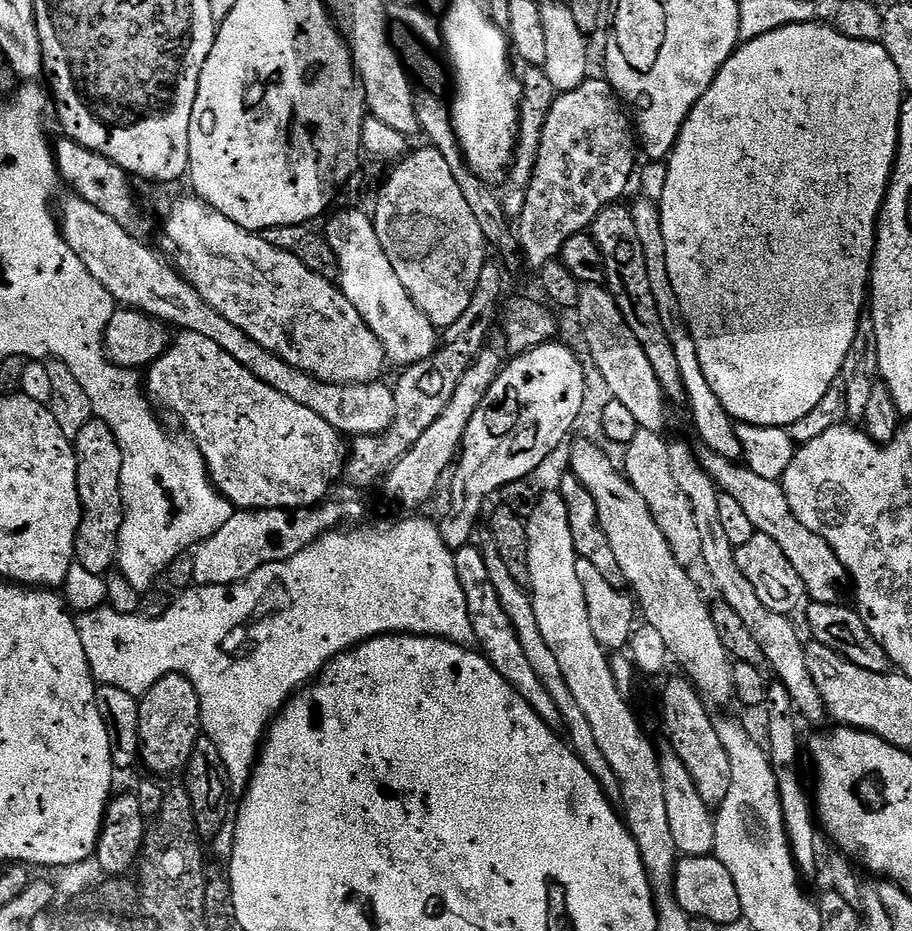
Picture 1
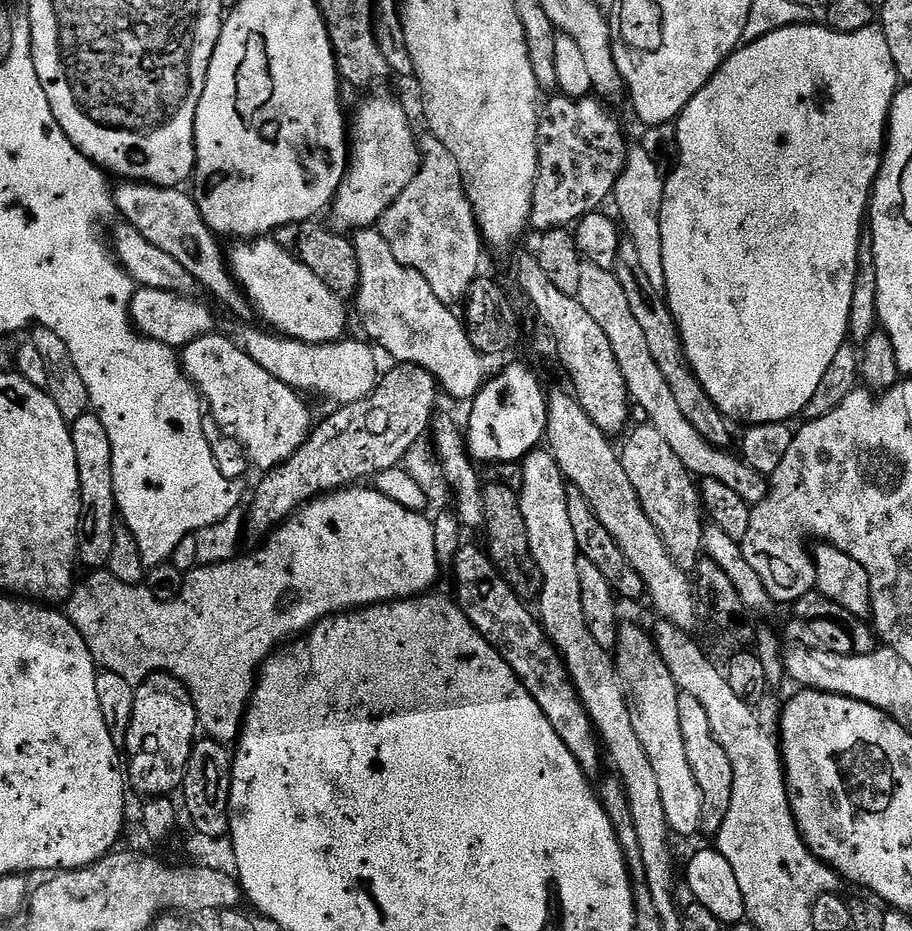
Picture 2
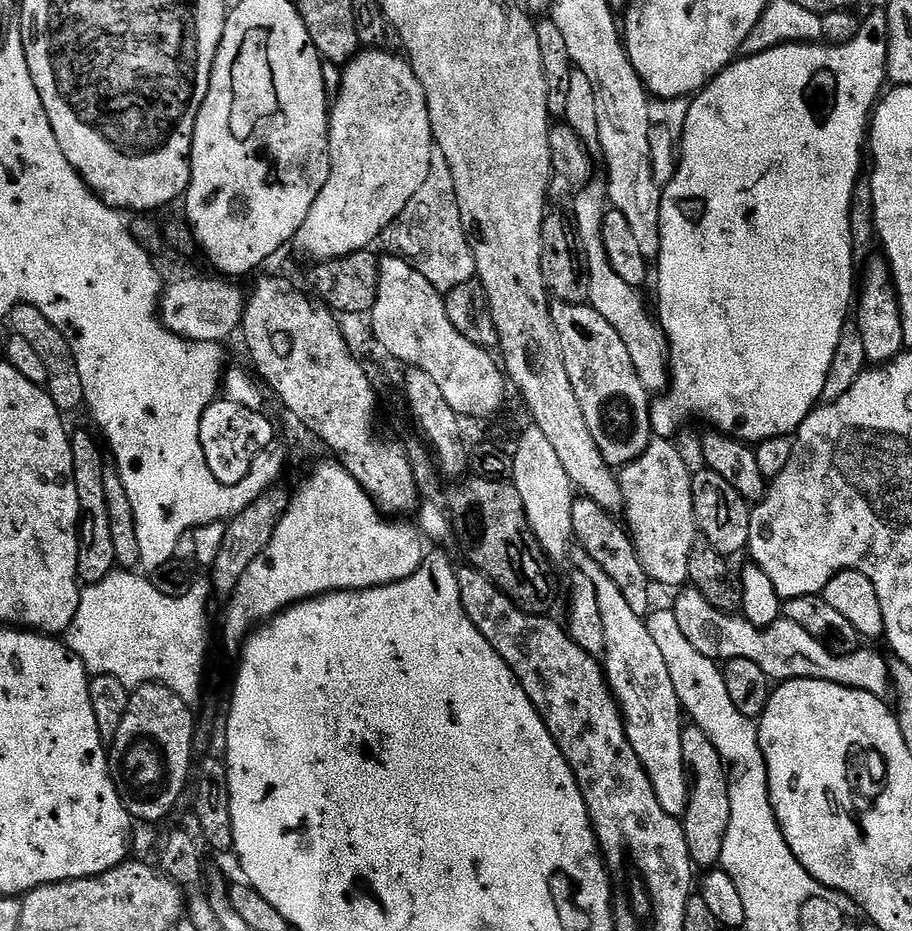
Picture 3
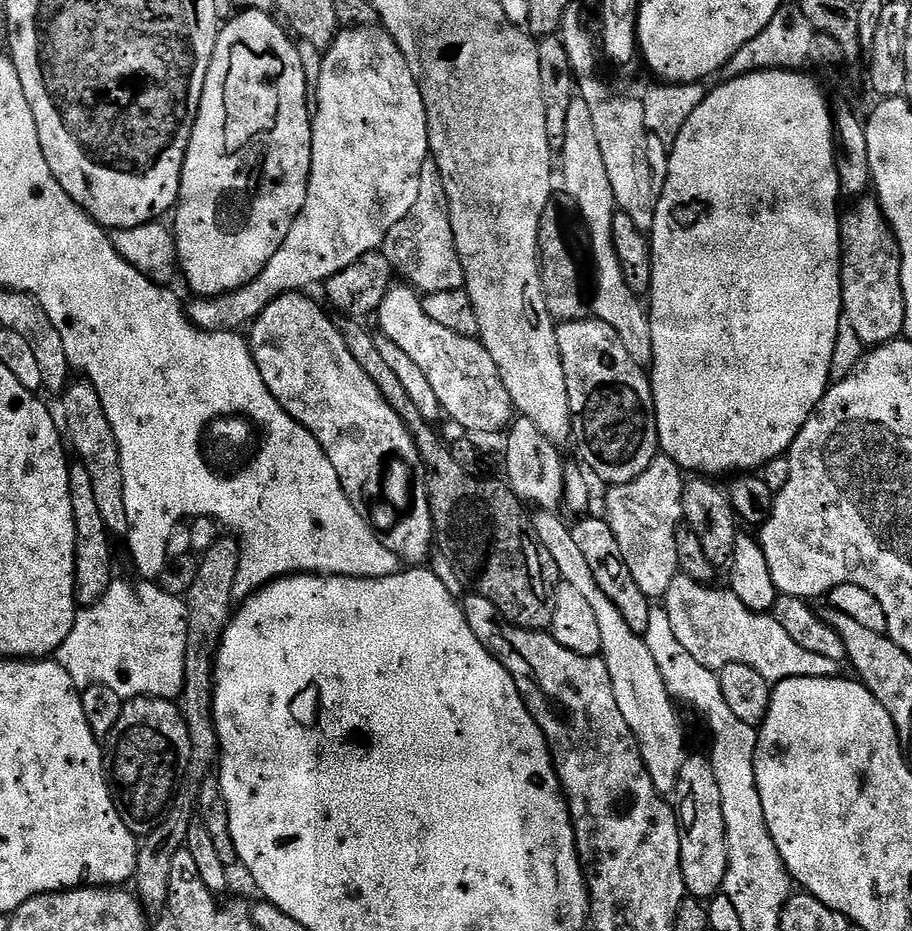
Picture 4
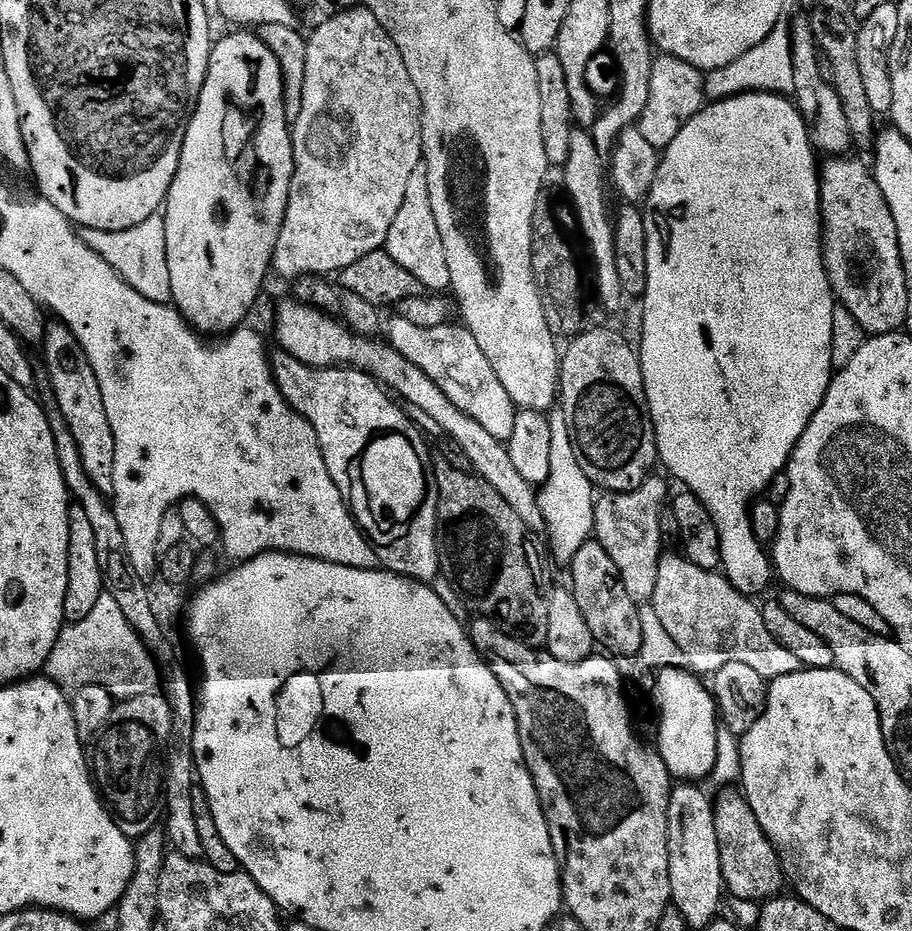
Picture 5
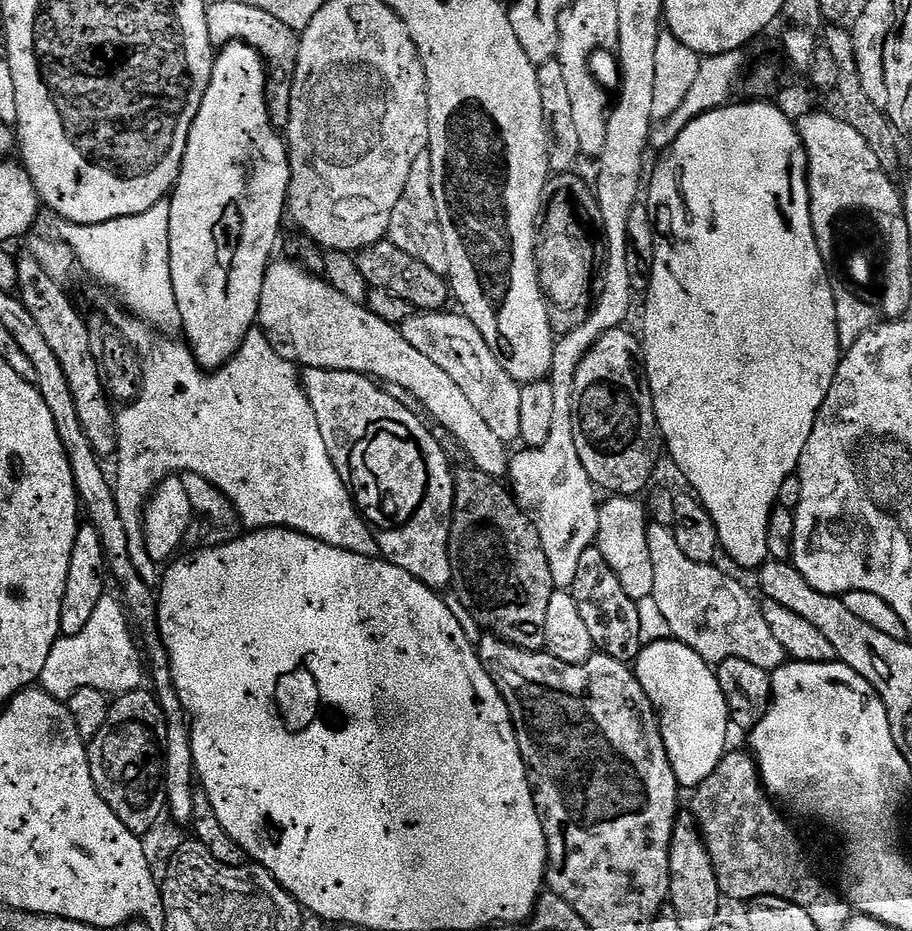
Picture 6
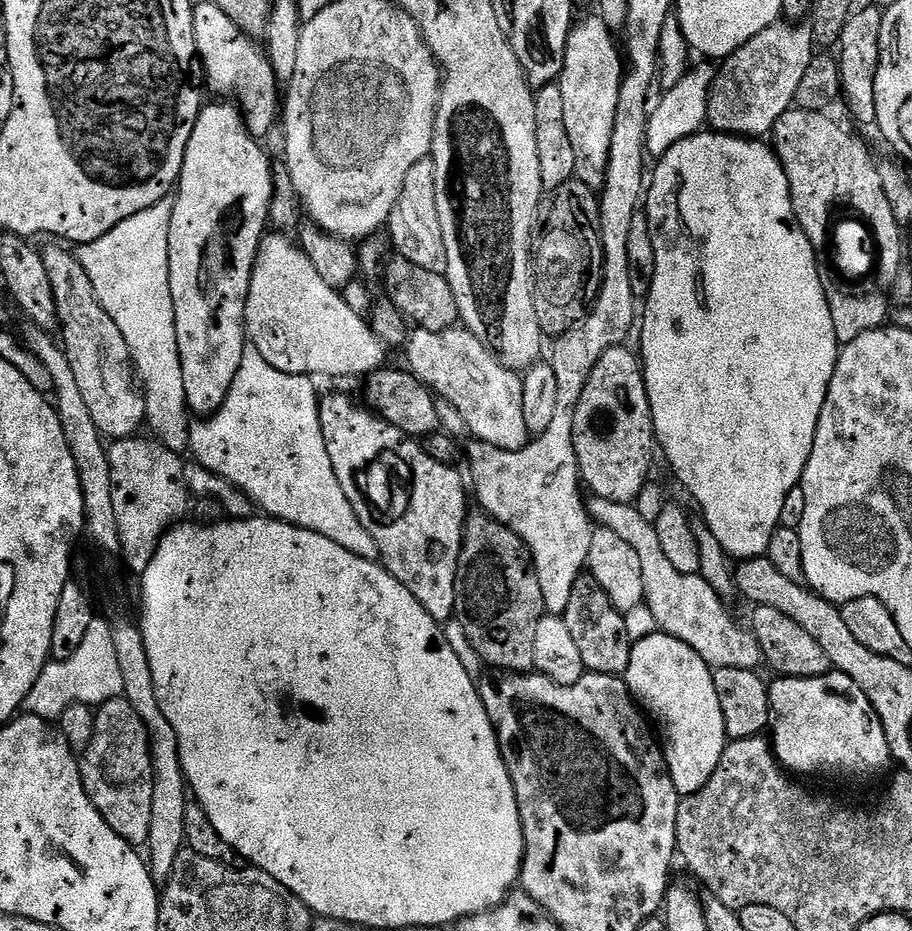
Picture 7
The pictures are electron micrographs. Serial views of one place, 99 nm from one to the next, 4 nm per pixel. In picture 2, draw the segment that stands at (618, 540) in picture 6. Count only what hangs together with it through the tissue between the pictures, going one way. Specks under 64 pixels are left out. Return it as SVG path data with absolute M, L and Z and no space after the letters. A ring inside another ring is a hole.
M633 427L627 433L629 436L624 448L619 449L622 470L626 470L626 478L630 478L630 486L634 486L642 502L642 510L646 510L650 522L654 522L670 558L683 572L695 573L696 566L702 559L706 525L697 481L682 466L678 454L670 450L666 438L662 438L656 428L643 427Z

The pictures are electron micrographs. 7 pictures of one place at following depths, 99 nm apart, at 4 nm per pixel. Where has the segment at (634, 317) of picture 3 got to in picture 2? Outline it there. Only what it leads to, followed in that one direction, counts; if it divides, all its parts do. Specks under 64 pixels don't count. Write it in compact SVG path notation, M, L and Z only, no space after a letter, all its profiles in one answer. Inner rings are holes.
M582 263L576 299L585 308L586 314L590 314L590 318L594 318L594 322L602 326L603 333L610 340L614 358L618 358L618 366L622 370L622 378L626 378L631 403L635 407L637 404L648 415L647 423L656 428L658 434L662 434L662 438L666 438L670 450L678 454L682 466L691 472L693 477L717 480L722 482L722 486L730 486L730 490L734 490L734 494L738 494L738 498L742 498L750 506L761 504L768 497L769 477L755 472L739 455L731 456L731 451L714 447L690 426L690 422L681 413L673 392L670 391L665 375L662 374L662 370L658 370L658 365L650 354L649 344L637 319L634 318L633 311L630 310L629 299L626 298L626 292L616 273L602 270L602 266Z

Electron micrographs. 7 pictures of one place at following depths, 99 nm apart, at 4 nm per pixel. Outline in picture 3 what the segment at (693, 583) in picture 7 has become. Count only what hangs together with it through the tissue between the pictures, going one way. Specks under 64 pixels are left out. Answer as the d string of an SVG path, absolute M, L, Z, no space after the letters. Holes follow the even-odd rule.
M688 586L679 593L674 603L679 629L686 636L691 646L717 662L727 662L734 658L750 658L768 675L769 681L785 680L825 680L841 684L847 688L866 690L870 694L884 698L893 687L889 661L884 661L876 652L860 646L841 654L831 652L829 645L815 636L806 634L802 626L794 626L794 622L786 619L776 620L770 627L763 629L754 626L743 615L723 612L715 609L702 596L698 589ZM681 595L681 596L680 596ZM844 655L844 656L839 656Z

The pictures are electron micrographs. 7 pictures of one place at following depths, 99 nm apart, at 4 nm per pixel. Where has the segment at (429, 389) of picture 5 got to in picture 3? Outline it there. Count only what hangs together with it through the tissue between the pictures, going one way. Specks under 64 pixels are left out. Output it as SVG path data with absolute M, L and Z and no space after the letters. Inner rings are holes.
M579 546L571 549L571 560L575 571L590 582L594 598L598 598L602 635L606 637L602 667L620 715L624 718L630 746L634 746L634 754L638 754L650 778L650 786L654 786L658 806L662 806L666 814L683 817L687 810L689 782L683 762L682 709L665 659L647 629L645 617L634 614L622 590L618 590L618 582L614 582L610 574L606 574L606 570L602 570L602 566L598 566L598 562L594 562L594 558L590 558L590 554Z

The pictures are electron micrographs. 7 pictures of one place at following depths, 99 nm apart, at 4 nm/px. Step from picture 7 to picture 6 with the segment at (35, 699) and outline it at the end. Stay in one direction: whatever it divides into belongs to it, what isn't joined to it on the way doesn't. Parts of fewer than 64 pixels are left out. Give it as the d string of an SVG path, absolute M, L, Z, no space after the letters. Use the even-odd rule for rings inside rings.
M106 594L100 599L94 614L90 614L90 622L86 622L82 629L82 634L61 638L50 650L50 658L46 658L46 666L42 666L38 684L57 701L66 702L87 688L119 698L141 687L142 658L123 605L113 596Z

